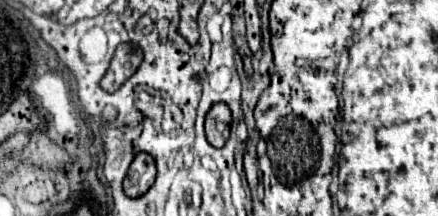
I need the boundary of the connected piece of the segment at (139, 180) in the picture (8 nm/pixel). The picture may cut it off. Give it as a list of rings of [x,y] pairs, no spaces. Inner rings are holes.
[[[140,152],[132,160],[128,174],[124,178],[124,194],[130,198],[138,198],[138,196],[146,194],[148,188],[154,184],[154,178],[156,178],[154,158],[150,154]]]

